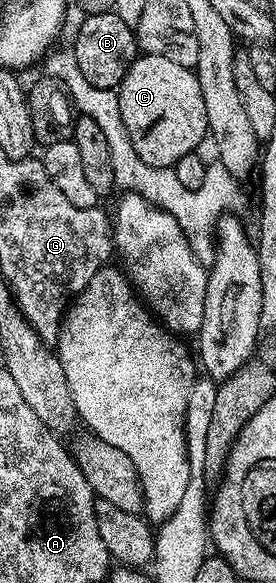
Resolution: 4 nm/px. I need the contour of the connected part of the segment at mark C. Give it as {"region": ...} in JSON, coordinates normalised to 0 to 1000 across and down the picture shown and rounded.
{"region":[[[496,94],[489,106],[457,120],[457,134],[442,134],[428,153],[435,166],[435,194],[457,216],[457,230],[471,230],[471,250],[486,250],[486,264],[529,278],[529,285],[562,288],[627,288],[674,264],[714,259],[739,233],[757,232],[746,202],[746,175],[732,175],[732,148],[717,148],[707,122],[678,110],[616,106],[616,99]]]}

